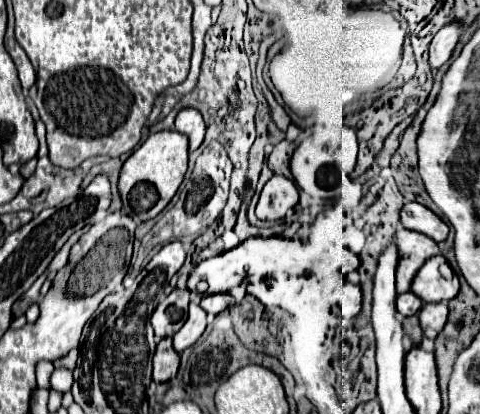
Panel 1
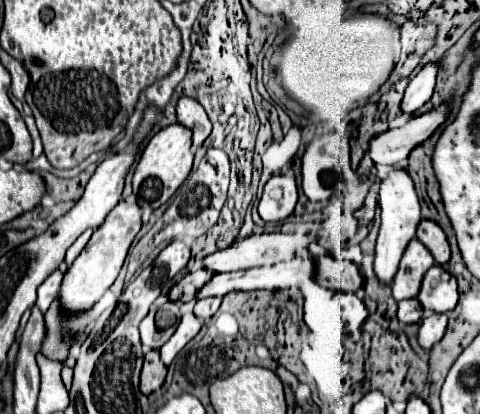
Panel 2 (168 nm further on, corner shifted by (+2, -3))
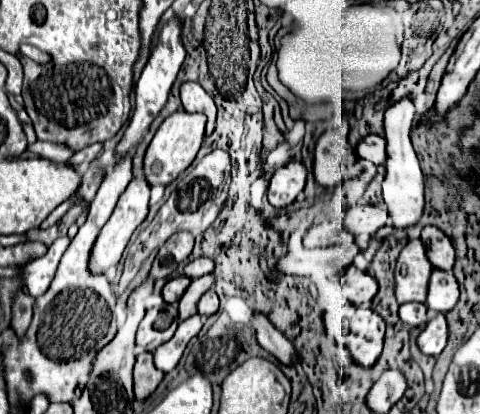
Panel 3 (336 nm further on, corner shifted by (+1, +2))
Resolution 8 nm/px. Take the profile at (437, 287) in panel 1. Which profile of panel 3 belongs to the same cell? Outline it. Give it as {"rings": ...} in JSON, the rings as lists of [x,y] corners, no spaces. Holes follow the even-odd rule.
{"rings":[[[434,269],[428,285],[426,307],[440,313],[448,313],[456,305],[456,301],[458,301],[458,281],[452,275],[452,271]]]}

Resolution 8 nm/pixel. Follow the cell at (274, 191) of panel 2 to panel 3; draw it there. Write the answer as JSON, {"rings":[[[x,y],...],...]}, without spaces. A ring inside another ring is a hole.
{"rings":[[[290,161],[288,165],[280,167],[268,187],[268,201],[272,207],[288,207],[296,201],[302,193],[306,183],[306,167],[298,161]]]}

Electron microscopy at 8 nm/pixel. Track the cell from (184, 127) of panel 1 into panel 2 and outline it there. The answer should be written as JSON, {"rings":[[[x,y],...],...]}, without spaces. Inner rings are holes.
{"rings":[[[181,96],[177,102],[177,122],[193,130],[193,146],[201,146],[211,134],[211,122],[205,108],[189,96]]]}

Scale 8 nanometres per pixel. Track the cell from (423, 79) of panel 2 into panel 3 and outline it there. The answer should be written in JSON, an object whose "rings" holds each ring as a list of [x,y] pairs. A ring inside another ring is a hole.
{"rings":[[[412,95],[402,97],[400,101],[392,103],[386,109],[386,121],[384,121],[386,135],[384,137],[388,143],[388,147],[386,147],[388,161],[386,161],[386,177],[382,181],[382,199],[386,203],[388,217],[396,231],[416,225],[424,211],[424,175],[422,175],[418,157],[410,143],[410,131],[412,131],[414,121],[416,121],[416,109],[412,103]]]}

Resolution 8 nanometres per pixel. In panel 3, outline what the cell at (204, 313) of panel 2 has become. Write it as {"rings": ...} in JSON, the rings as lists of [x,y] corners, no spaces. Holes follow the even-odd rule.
{"rings":[[[210,289],[210,291],[206,291],[202,297],[200,297],[200,301],[198,301],[198,313],[200,315],[212,315],[212,313],[216,313],[218,311],[218,295]]]}

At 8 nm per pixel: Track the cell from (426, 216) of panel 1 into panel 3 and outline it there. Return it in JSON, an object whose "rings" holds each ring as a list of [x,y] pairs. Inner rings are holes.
{"rings":[[[426,225],[422,229],[422,243],[426,247],[426,255],[436,269],[452,269],[454,265],[454,247],[450,237],[446,237],[438,227]]]}

